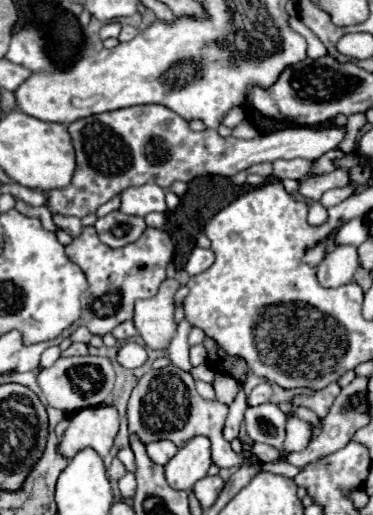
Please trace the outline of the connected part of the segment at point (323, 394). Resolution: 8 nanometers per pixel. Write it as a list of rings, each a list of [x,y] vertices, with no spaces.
[[[330,384],[328,388],[320,390],[320,392],[312,392],[312,396],[296,396],[294,398],[294,406],[302,406],[304,404],[318,418],[324,418],[338,394],[340,394],[340,386],[338,384]]]

